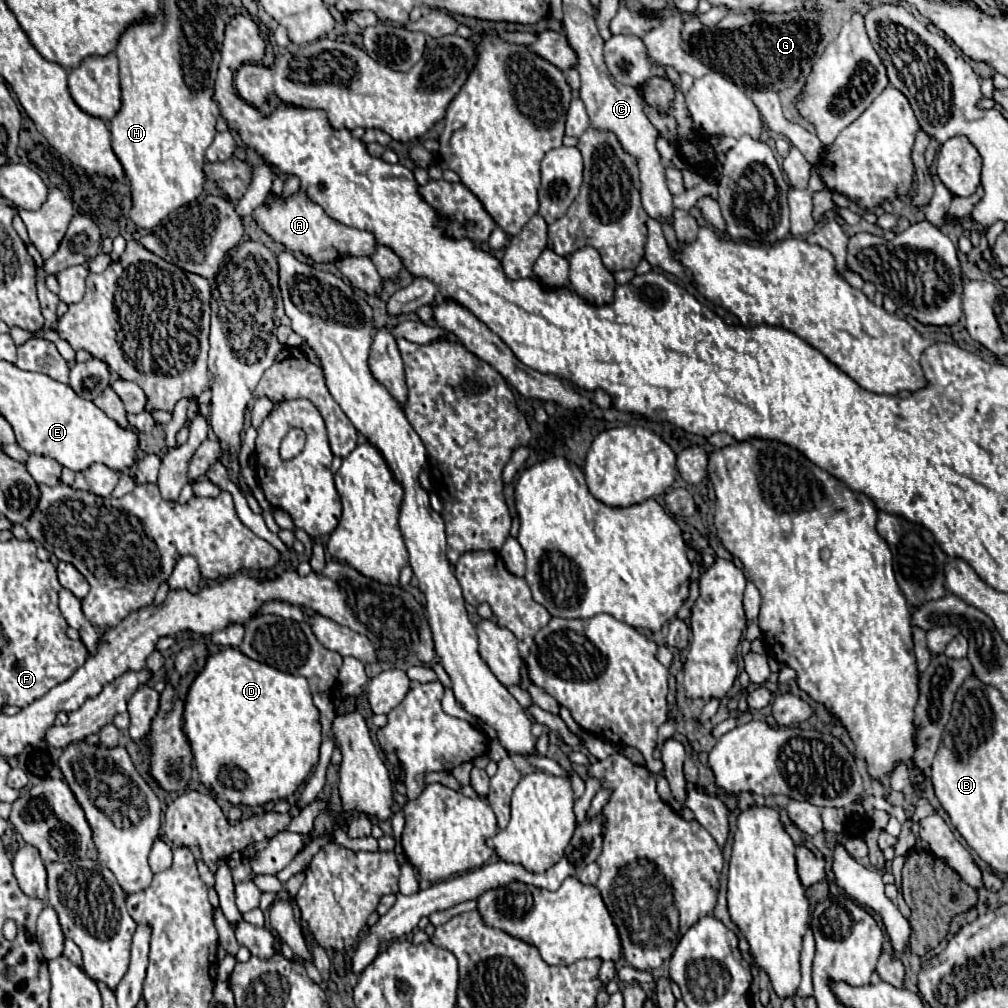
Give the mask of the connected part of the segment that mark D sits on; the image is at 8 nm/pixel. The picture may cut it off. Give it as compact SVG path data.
M226 648L216 654L212 654L206 660L204 670L198 674L198 678L192 682L186 708L184 708L184 732L188 736L192 754L194 754L194 764L196 770L200 772L200 782L214 792L218 798L228 800L234 806L264 806L268 802L278 802L278 800L288 800L290 796L296 794L300 784L310 776L314 766L318 764L318 754L320 754L320 744L322 744L322 728L320 728L320 712L312 702L312 692L308 688L308 682L304 676L294 676L288 672L280 672L268 664L260 664L248 656L244 656L238 648Z

